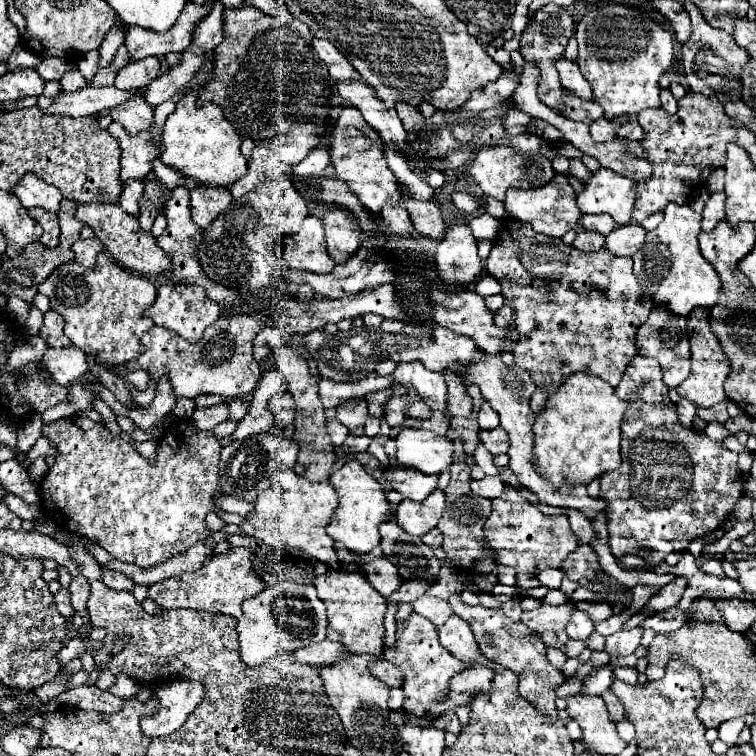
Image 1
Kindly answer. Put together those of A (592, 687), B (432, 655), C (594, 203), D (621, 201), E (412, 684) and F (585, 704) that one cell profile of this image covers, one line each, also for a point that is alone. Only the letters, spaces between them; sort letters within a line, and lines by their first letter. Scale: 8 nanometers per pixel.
A
B E
C D
F

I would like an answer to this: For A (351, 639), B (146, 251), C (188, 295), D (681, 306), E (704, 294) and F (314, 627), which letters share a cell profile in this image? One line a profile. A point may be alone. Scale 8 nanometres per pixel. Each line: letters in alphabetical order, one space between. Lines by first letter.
A
B
C
D E
F

